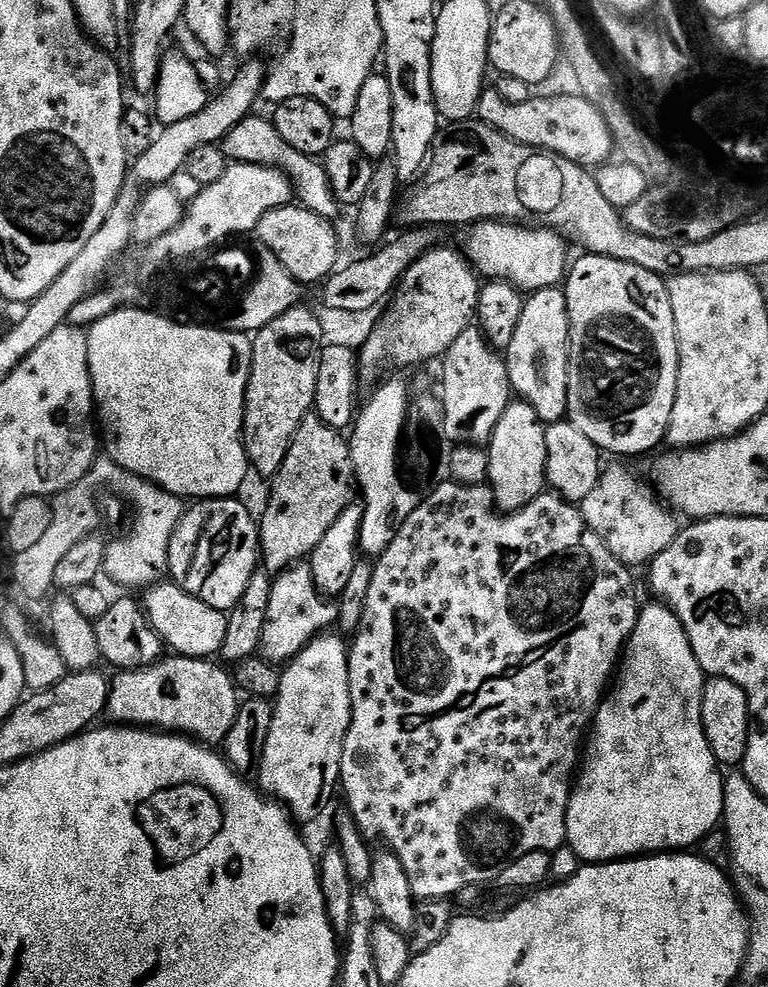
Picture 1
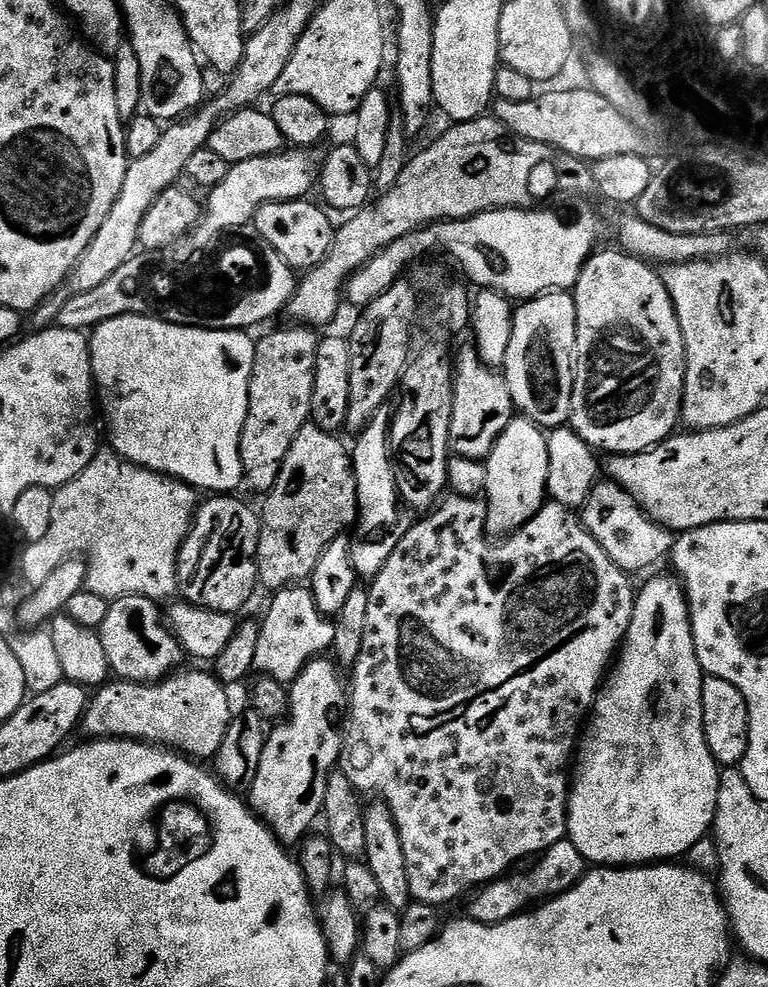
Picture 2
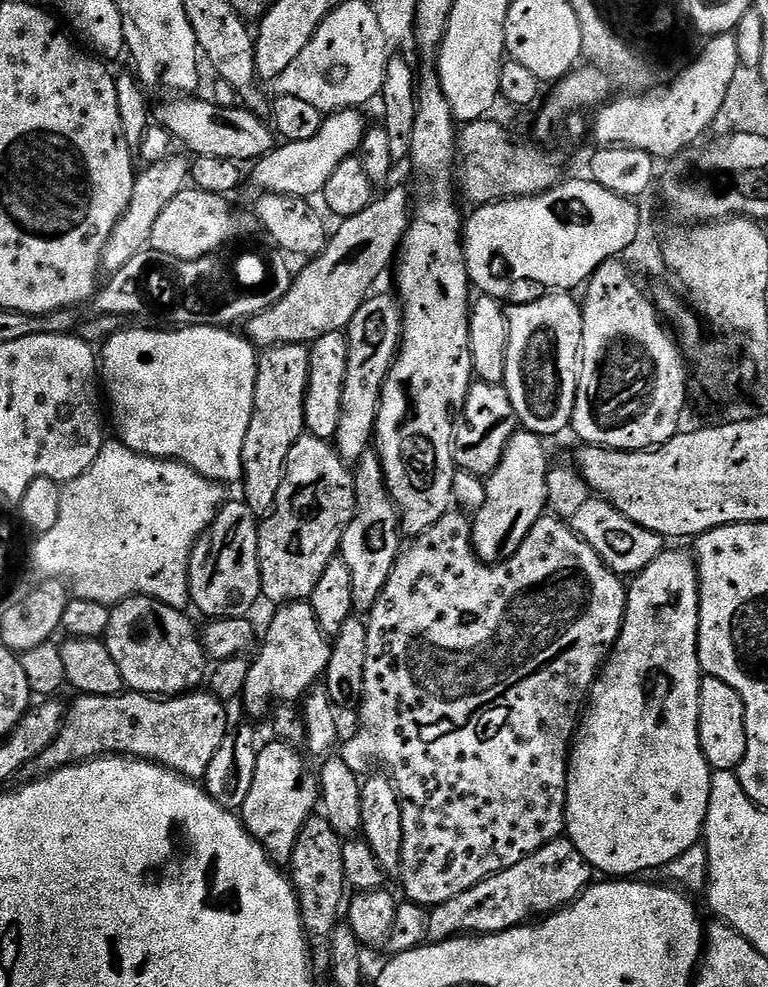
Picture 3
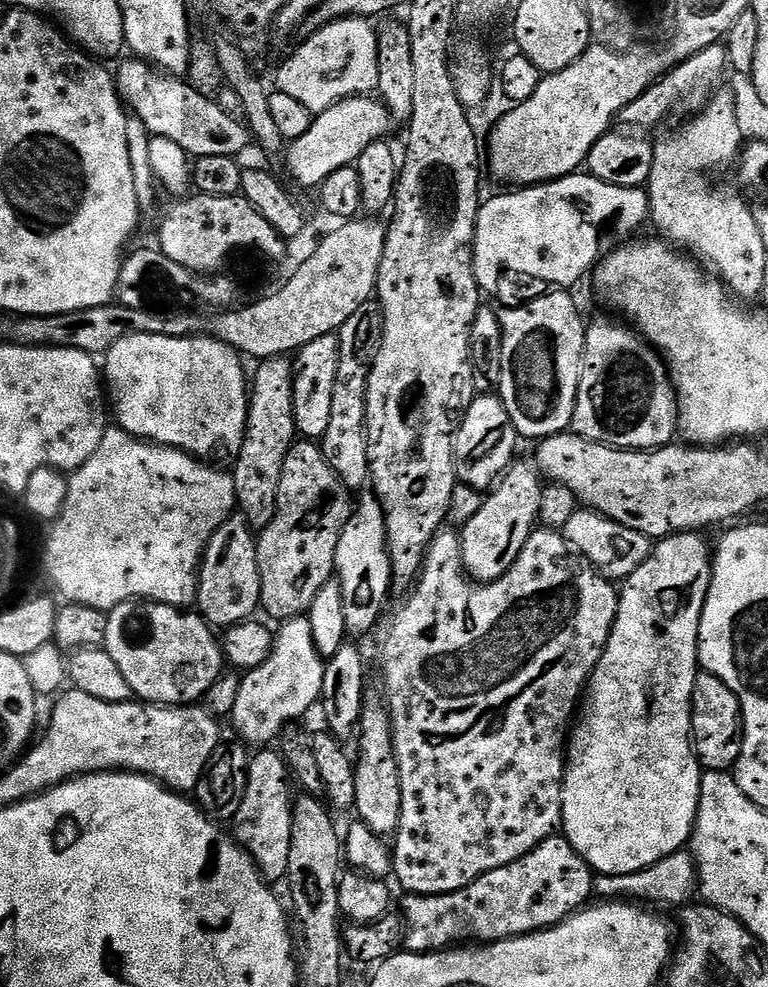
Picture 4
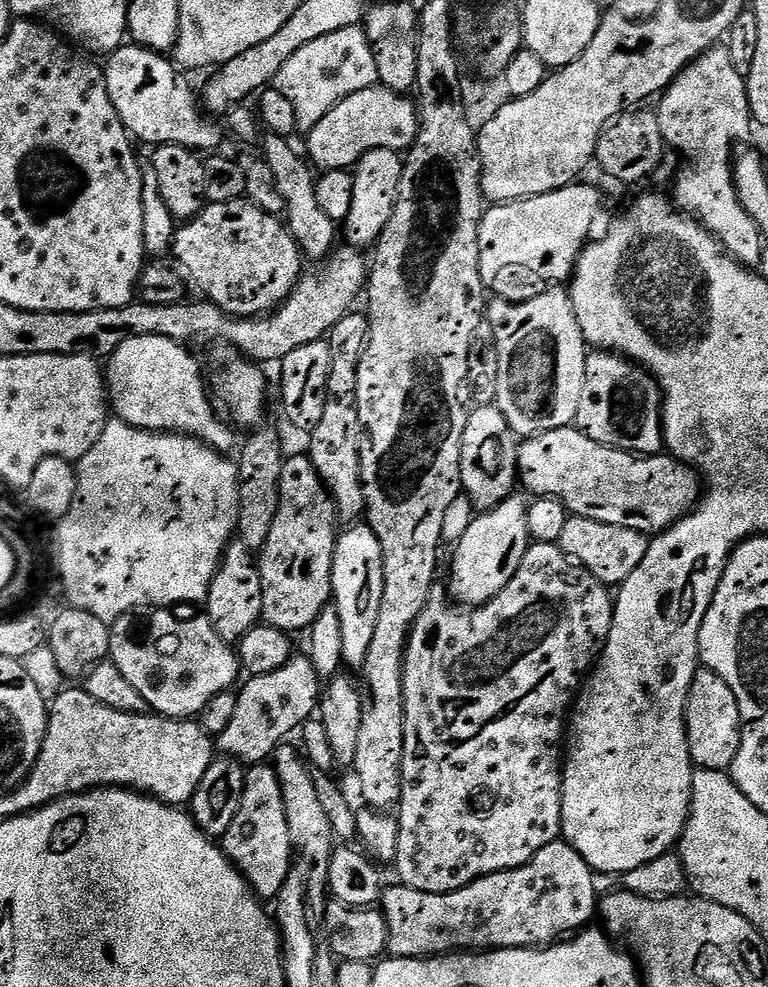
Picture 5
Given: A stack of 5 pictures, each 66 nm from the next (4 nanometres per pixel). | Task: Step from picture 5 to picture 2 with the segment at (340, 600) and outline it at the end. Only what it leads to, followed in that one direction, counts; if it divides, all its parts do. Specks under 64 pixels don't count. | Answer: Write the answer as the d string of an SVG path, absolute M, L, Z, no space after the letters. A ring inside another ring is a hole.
M384 410L377 412L363 432L355 437L356 445L351 445L350 448L352 473L356 479L356 497L360 503L350 539L354 570L360 578L376 576L378 570L386 566L386 558L394 554L394 546L402 542L410 527L409 521L404 521L405 509L396 485L394 449L390 443L390 416L386 413Z

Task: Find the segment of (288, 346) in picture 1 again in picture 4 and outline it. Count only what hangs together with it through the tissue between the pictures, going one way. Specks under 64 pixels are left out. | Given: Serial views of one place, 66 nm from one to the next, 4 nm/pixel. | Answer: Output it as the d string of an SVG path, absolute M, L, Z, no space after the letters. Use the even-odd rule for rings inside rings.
M275 356L273 360L265 360L250 380L250 403L248 405L248 429L244 431L244 441L240 452L234 457L236 469L230 475L236 491L236 503L239 515L254 530L262 530L270 526L274 518L274 510L278 506L278 482L282 482L282 466L290 454L292 445L297 443L298 433L294 422L294 378L292 377L291 359Z

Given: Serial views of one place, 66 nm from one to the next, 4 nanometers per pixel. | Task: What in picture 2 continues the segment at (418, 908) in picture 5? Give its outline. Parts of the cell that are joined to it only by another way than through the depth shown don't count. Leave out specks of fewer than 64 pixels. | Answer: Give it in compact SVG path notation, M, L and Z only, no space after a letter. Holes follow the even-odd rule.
M567 838L554 842L554 846L547 848L533 864L536 865L529 872L522 873L521 876L508 874L499 880L493 880L491 884L483 885L471 897L473 898L472 905L469 906L467 915L477 920L479 924L506 922L520 915L521 912L531 909L537 902L566 894L576 886L576 883L590 868L588 861L584 859L582 850L578 850L578 846L574 846L574 842Z

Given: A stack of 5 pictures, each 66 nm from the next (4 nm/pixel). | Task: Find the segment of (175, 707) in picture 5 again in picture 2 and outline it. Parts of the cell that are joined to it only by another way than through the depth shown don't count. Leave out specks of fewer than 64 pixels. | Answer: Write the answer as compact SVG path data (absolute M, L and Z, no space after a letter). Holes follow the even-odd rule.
M120 596L111 601L99 634L113 673L121 680L150 684L172 675L186 660L179 638L159 612L157 601L145 596Z

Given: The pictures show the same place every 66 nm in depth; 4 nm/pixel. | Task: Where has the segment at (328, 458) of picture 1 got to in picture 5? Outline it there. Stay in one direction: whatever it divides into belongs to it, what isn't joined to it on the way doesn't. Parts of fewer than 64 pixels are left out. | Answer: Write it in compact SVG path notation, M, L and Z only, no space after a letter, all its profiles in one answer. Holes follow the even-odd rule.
M307 454L289 455L282 466L278 514L274 514L274 526L270 526L270 538L266 538L266 546L258 552L262 582L262 620L267 627L289 634L303 633L312 625L314 618L318 618L318 614L329 607L332 599L332 563L338 535L337 520L336 502L318 470L314 470L311 458Z

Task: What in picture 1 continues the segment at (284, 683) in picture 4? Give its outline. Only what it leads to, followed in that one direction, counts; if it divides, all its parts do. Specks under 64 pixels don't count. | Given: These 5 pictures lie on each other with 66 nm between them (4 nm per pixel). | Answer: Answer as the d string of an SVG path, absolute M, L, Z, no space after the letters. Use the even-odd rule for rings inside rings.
M301 562L288 568L279 573L272 582L270 606L266 606L259 655L272 665L283 666L317 636L327 633L337 623L338 618L337 605L329 597L323 596L318 586L314 586L311 567Z

